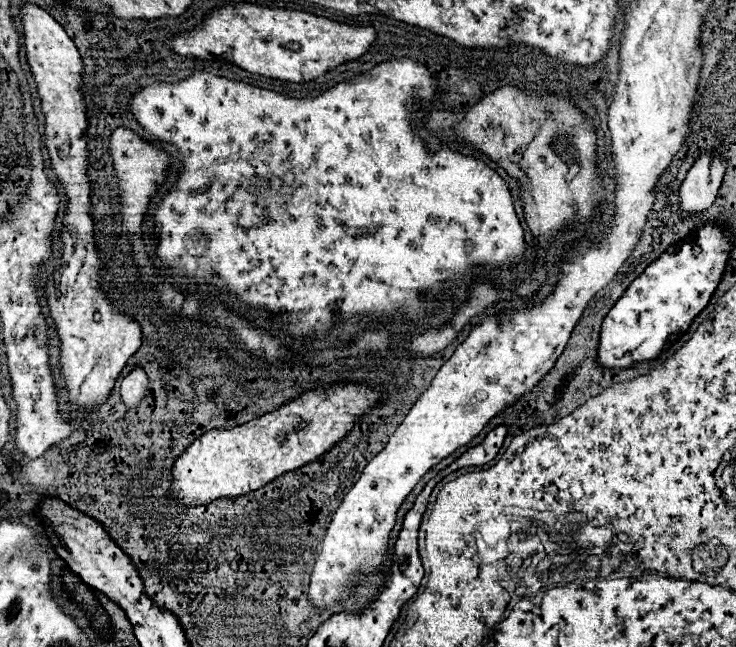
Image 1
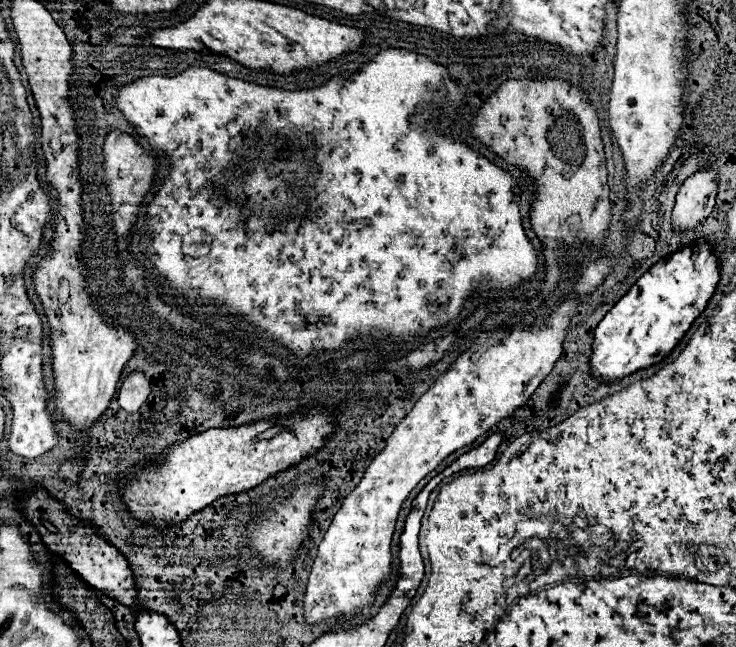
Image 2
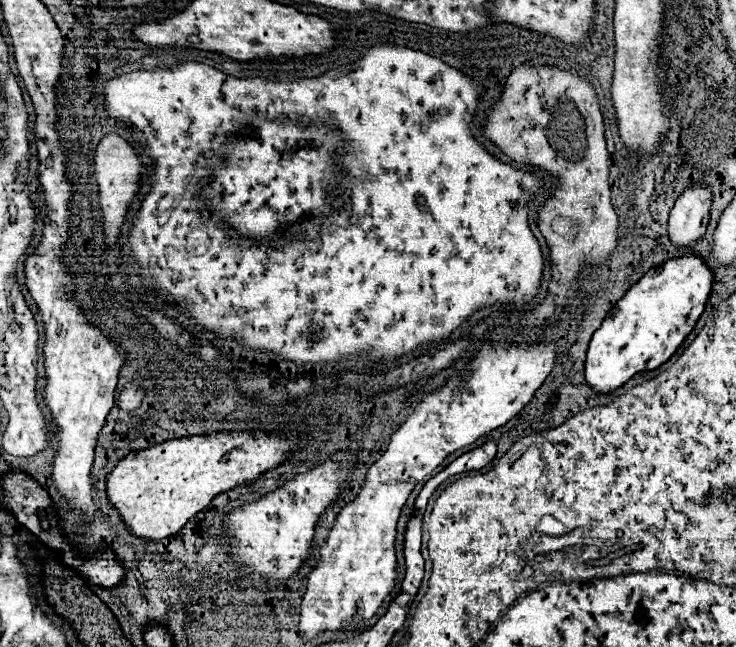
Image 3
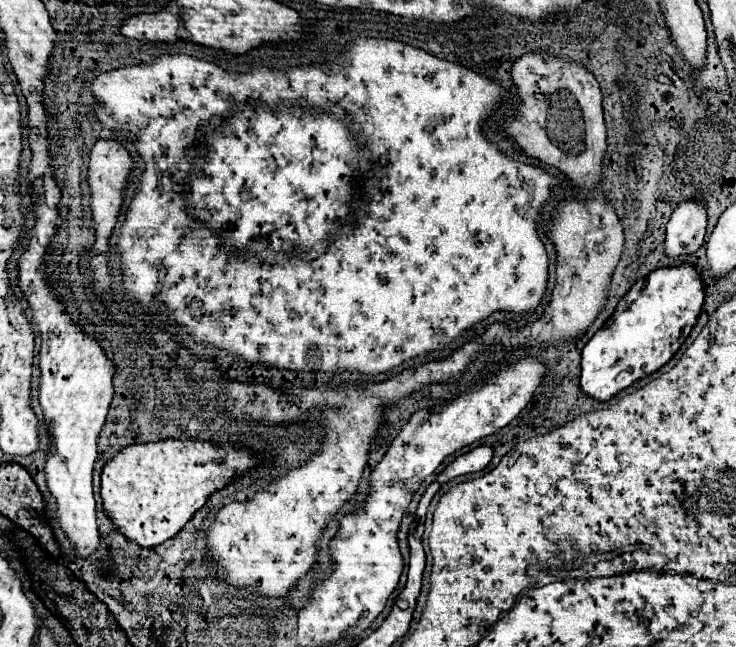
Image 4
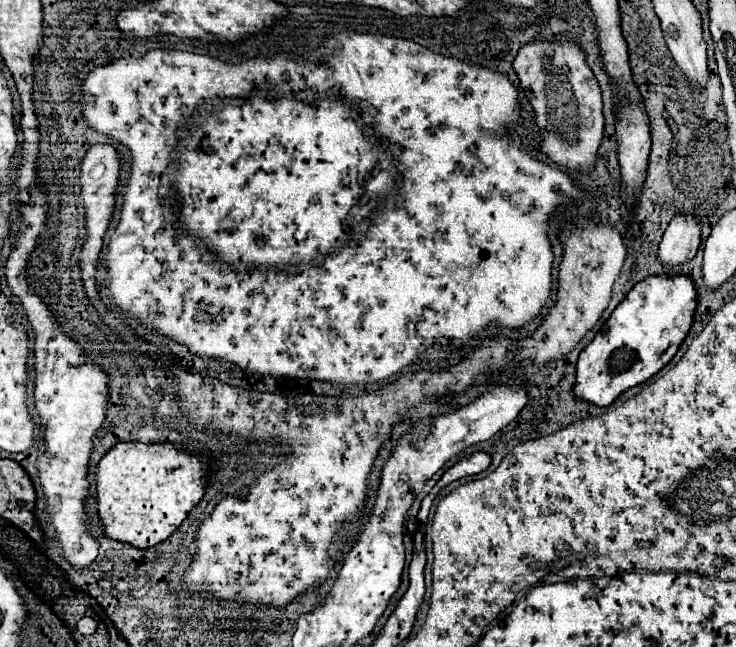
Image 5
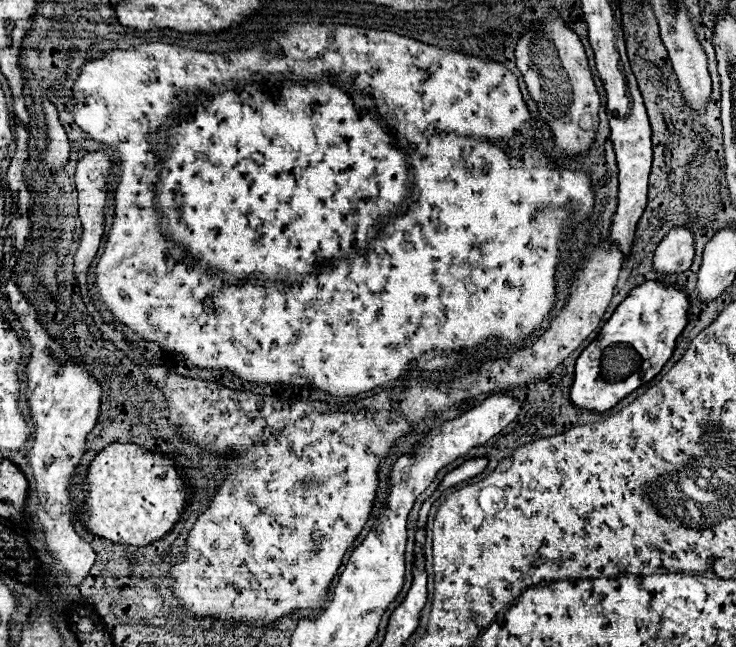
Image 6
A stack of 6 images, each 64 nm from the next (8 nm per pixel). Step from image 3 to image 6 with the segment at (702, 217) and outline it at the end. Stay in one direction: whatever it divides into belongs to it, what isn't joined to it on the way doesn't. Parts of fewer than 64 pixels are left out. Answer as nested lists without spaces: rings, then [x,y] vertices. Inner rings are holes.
[[[686,226],[672,228],[654,252],[654,268],[662,274],[684,272],[694,260],[694,234]]]

